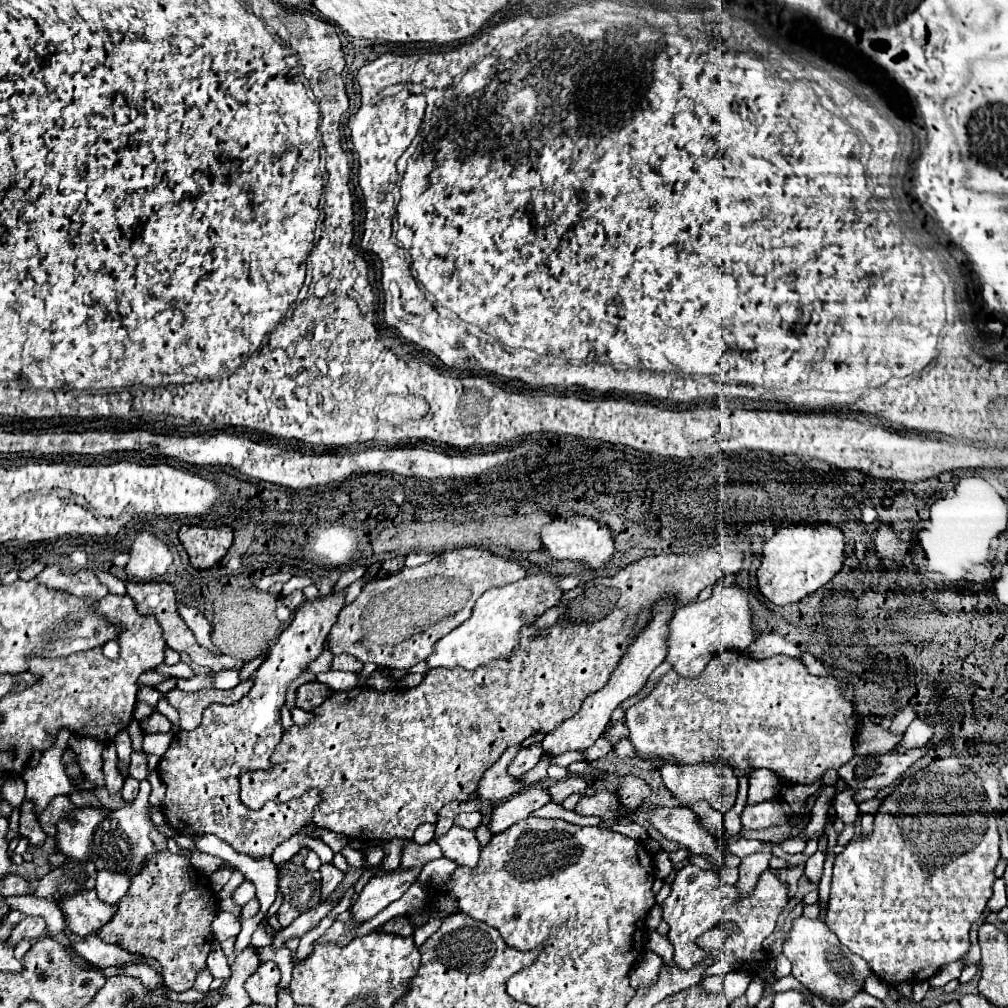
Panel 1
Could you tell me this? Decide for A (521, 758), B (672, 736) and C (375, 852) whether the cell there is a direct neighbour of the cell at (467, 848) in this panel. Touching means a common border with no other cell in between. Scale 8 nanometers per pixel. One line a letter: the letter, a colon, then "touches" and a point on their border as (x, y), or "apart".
A: apart
B: apart
C: apart

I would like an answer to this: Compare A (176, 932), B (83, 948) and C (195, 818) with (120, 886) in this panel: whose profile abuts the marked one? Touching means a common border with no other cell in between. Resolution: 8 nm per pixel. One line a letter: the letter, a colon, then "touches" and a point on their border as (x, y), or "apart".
A: touches (125, 892)
B: apart
C: apart

